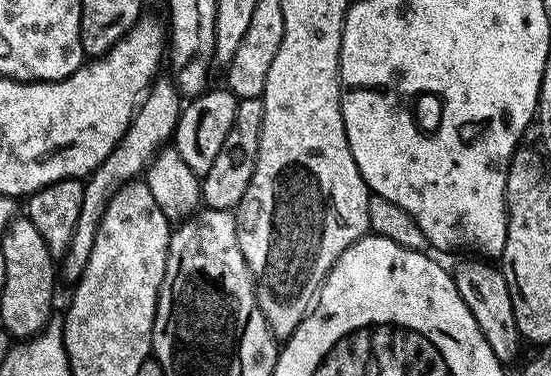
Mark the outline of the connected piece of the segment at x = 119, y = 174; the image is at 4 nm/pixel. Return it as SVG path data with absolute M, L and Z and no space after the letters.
M164 75L157 76L137 104L136 111L132 114L132 122L128 124L128 130L116 144L114 151L110 151L104 162L84 181L82 211L78 211L78 223L74 223L74 235L70 237L70 247L66 247L63 257L58 261L58 277L63 284L65 281L68 287L72 287L82 279L86 271L86 263L90 263L90 251L94 247L94 239L98 235L102 215L106 215L106 207L110 199L123 185L137 180L151 165L157 153L173 140L181 108L182 98L175 84L169 78L167 81Z

